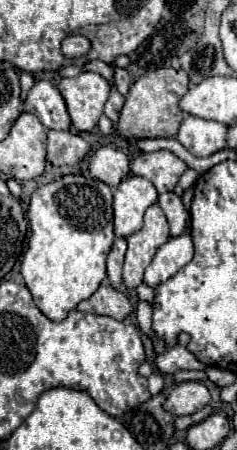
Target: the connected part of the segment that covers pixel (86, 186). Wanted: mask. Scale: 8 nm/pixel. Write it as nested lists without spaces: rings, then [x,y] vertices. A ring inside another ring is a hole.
[[[65,175],[33,191],[27,217],[31,239],[21,275],[35,305],[51,321],[63,321],[69,311],[97,291],[105,277],[105,259],[115,241],[113,191],[103,181]]]

